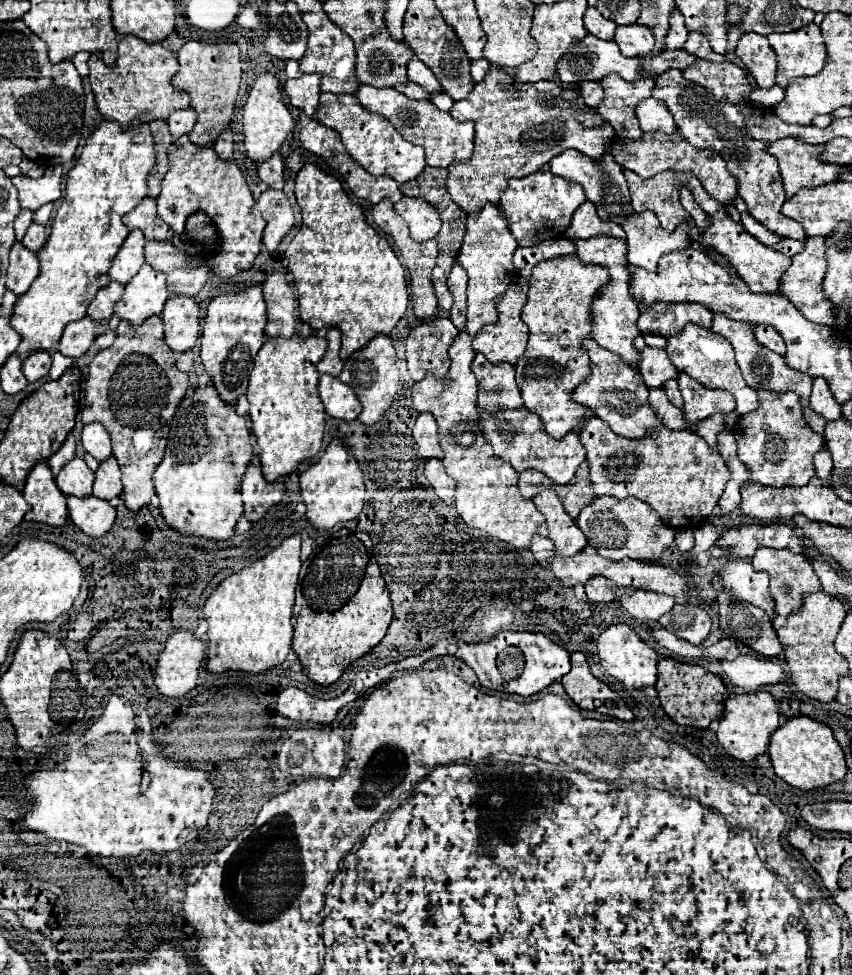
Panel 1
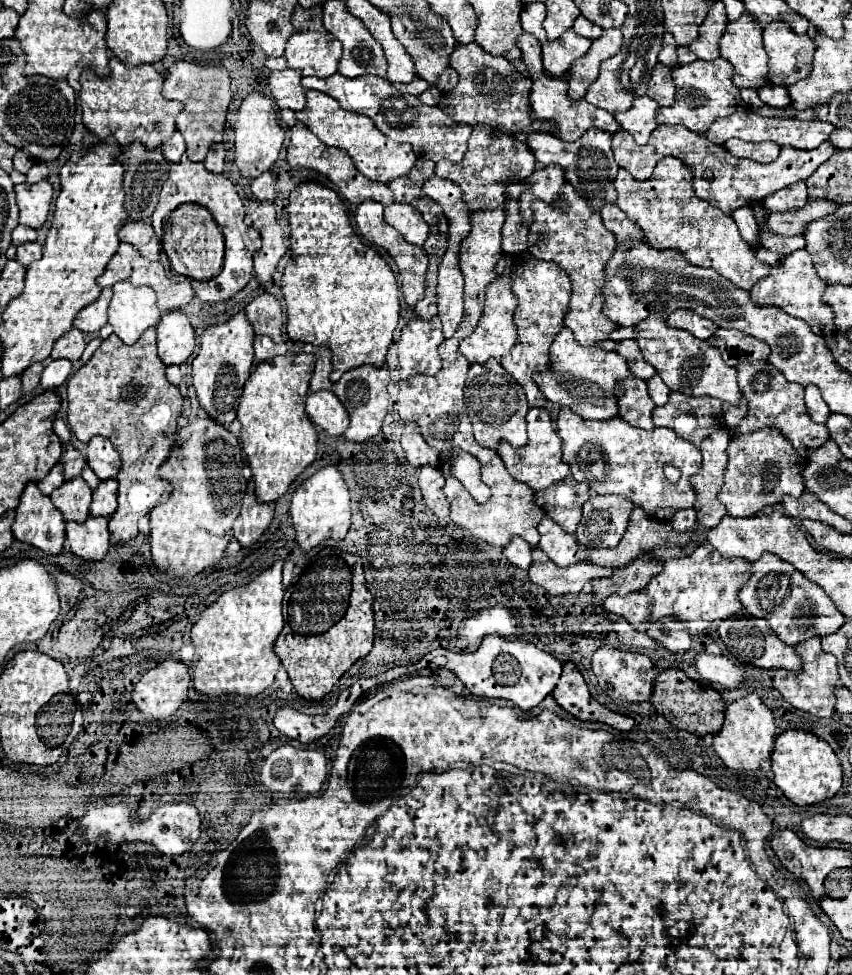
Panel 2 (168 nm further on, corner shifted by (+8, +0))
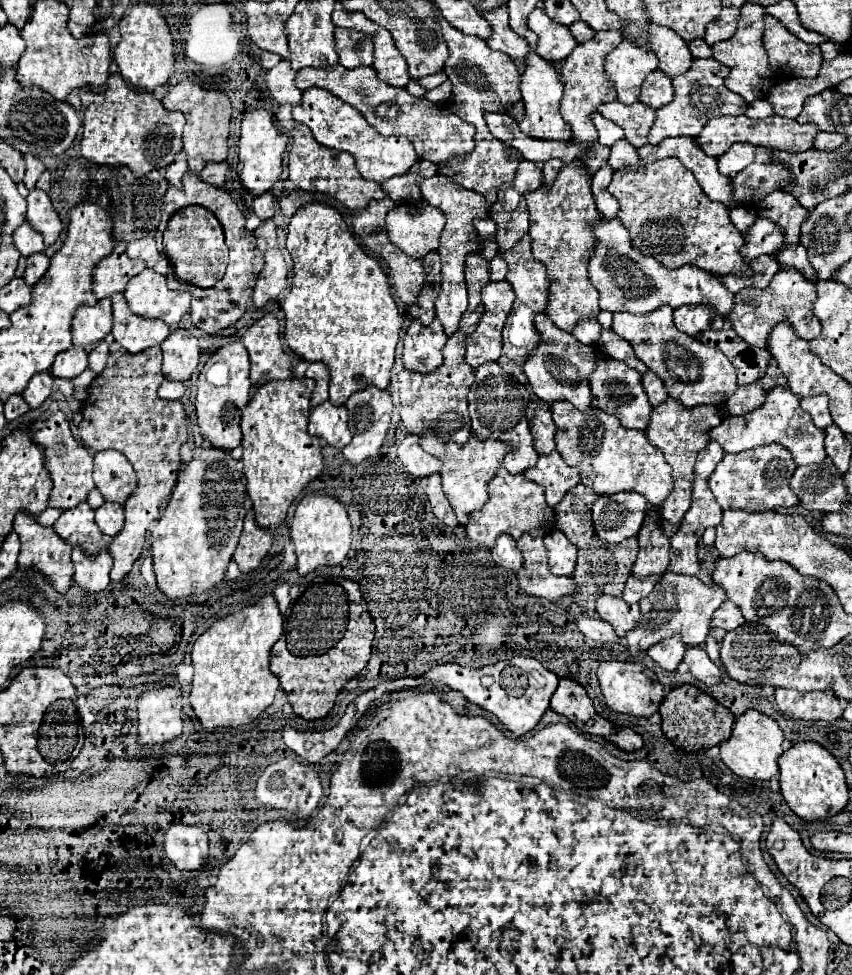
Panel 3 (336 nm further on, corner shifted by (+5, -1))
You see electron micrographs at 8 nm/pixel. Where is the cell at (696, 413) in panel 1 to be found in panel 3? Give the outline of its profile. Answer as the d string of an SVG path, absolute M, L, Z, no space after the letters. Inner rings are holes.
M668 398L662 402L658 408L652 410L650 424L646 428L646 438L650 444L654 444L666 458L666 462L674 468L672 478L674 478L674 490L662 504L662 518L670 524L680 524L682 516L690 508L692 502L692 482L694 482L694 462L696 456L706 444L710 444L708 430L718 426L722 422L718 408L714 406L696 406L696 408L684 408L682 404L676 404L674 398Z

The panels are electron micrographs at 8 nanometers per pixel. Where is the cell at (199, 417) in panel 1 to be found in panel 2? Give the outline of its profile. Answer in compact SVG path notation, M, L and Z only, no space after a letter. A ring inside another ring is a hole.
M195 417L177 429L171 455L159 467L159 475L171 483L173 491L167 503L151 511L149 533L153 561L169 577L193 577L223 557L247 487L243 465L239 439L211 417Z

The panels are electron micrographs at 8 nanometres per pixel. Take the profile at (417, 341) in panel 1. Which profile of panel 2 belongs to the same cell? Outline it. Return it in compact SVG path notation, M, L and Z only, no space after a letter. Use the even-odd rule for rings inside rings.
M433 317L429 321L415 319L403 331L397 341L399 349L399 367L401 379L409 379L413 375L439 373L441 359L437 353L439 343L443 341L441 319Z

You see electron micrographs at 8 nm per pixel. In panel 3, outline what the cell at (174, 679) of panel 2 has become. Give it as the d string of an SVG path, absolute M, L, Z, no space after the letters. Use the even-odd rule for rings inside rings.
M172 686L138 696L138 744L156 746L182 734L182 690Z

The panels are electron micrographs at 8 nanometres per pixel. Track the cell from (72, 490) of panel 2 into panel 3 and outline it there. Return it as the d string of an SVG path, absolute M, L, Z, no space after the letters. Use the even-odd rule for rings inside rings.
M78 504L76 508L62 512L54 524L54 532L64 542L70 542L72 548L84 550L84 554L100 554L108 546L94 522L94 510L88 504Z

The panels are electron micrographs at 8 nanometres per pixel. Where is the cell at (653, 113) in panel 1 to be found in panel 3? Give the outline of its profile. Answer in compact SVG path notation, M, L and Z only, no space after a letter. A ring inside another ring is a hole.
M614 100L614 102L608 102L608 104L602 104L602 108L598 108L598 112L606 118L606 120L612 120L614 124L618 124L624 134L626 134L626 140L640 148L648 142L648 132L654 124L654 118L656 118L656 112L652 108L648 108L646 104L638 102L638 104L622 104L620 100Z

